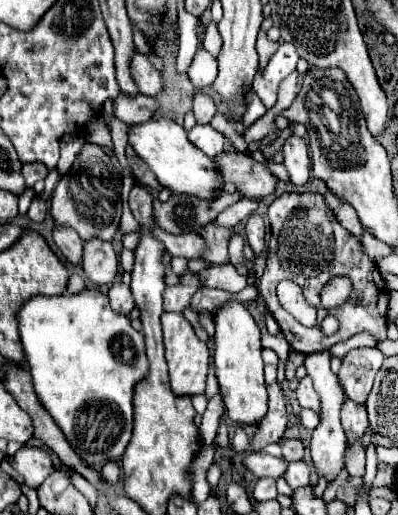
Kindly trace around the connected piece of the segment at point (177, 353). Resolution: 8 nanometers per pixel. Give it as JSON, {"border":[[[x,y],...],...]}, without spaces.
{"border":[[[163,312],[161,316],[163,326],[163,342],[165,342],[165,360],[169,366],[169,378],[171,378],[171,390],[177,396],[191,396],[205,392],[205,378],[207,378],[207,360],[209,360],[209,348],[205,342],[201,342],[187,322],[183,314],[177,312]]]}

